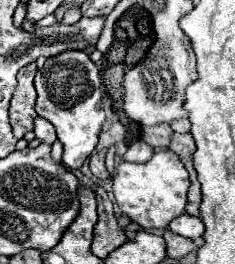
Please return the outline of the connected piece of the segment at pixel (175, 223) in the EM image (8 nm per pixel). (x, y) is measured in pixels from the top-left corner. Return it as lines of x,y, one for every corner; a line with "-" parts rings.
181,214
181,216
177,216
175,220
171,220
169,228
171,228
175,234
185,236
185,238
191,238
191,240
203,236
203,232
205,232
205,226
203,226
201,218
195,218
195,216
189,216
189,214

